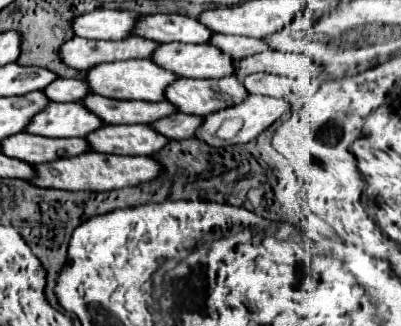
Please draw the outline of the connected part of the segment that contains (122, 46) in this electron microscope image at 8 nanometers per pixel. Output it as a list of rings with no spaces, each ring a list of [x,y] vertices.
[[[130,36],[126,40],[88,40],[88,38],[72,38],[64,42],[60,48],[62,62],[76,70],[90,70],[92,66],[116,60],[130,58],[150,58],[152,50],[160,46],[158,42]]]

